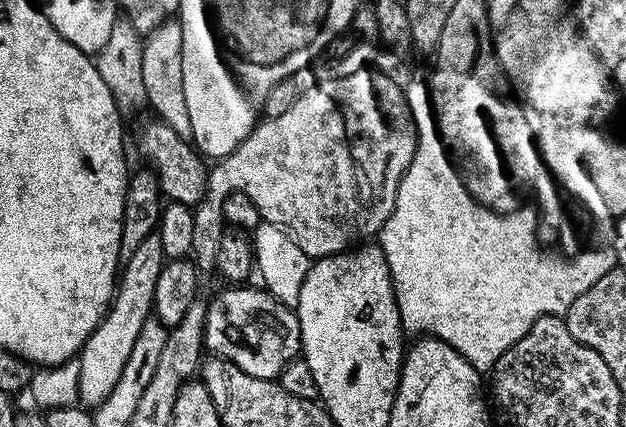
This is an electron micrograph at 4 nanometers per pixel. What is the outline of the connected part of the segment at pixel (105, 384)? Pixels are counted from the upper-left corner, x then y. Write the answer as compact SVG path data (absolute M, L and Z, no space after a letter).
M153 233L134 249L131 258L123 260L122 270L118 275L116 293L112 297L112 306L104 314L104 320L96 326L94 333L84 343L80 350L78 362L78 389L80 390L79 402L85 408L95 409L114 393L114 385L122 377L122 368L134 349L134 341L142 330L142 325L153 314L154 288L158 286L158 273L162 273L166 260L162 241L159 234Z

